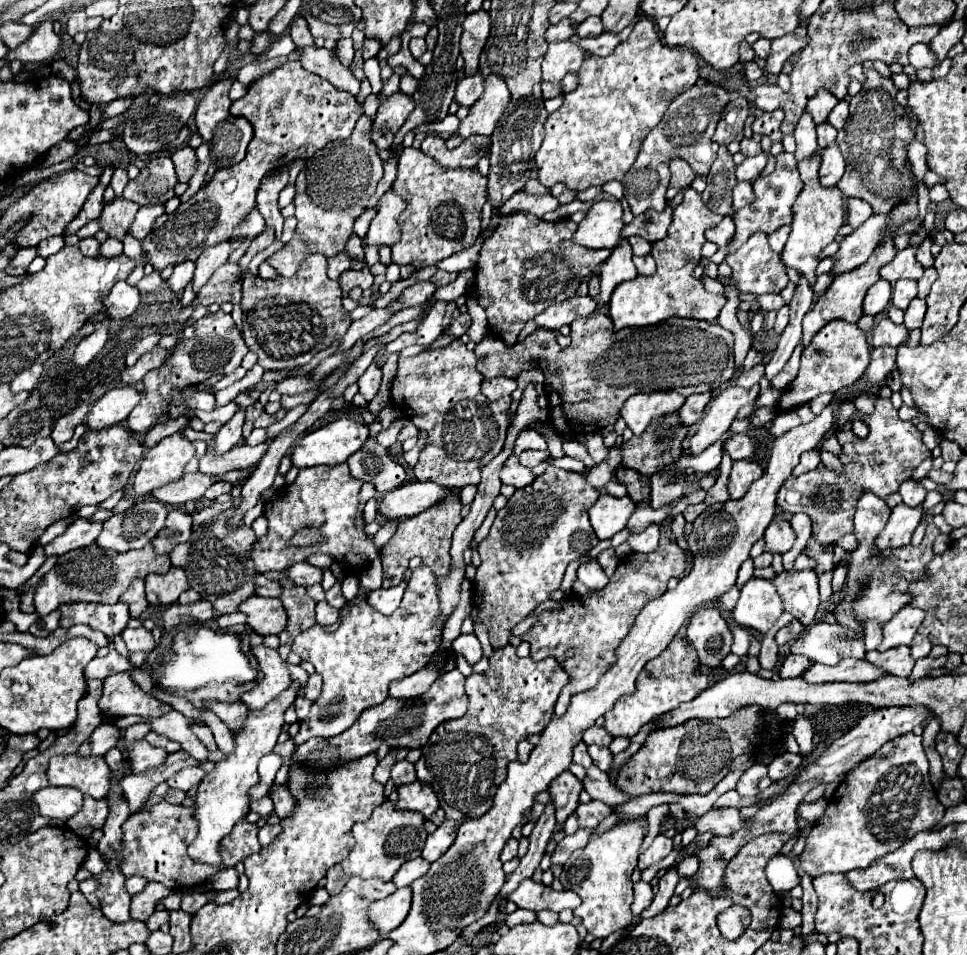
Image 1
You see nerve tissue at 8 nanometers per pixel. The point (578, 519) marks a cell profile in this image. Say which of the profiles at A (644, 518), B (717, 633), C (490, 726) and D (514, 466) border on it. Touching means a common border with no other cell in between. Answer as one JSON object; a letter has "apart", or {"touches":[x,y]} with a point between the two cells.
{"A":"apart","B":"apart","C":{"touches":[501,647]},"D":{"touches":[527,485]}}

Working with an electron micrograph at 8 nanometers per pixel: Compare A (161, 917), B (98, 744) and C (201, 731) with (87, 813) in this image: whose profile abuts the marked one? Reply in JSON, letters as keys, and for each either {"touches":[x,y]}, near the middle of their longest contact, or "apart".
{"A":"apart","B":"apart","C":"apart"}

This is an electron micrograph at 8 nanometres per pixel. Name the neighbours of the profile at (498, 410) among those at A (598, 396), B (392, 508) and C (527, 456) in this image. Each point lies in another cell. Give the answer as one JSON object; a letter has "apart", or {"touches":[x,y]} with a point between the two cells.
{"A":{"touches":[476,365]},"B":{"touches":[434,482]},"C":"apart"}

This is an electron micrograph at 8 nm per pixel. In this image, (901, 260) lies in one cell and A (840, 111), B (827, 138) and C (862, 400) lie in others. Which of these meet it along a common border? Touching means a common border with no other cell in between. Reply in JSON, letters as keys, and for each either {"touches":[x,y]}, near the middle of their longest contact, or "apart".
{"A":"apart","B":"apart","C":"apart"}

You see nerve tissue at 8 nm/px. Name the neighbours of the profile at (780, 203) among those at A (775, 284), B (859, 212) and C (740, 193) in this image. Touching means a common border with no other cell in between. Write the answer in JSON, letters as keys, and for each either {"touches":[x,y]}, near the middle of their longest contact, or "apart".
{"A":{"touches":[747,240]},"B":"apart","C":{"touches":[751,201]}}

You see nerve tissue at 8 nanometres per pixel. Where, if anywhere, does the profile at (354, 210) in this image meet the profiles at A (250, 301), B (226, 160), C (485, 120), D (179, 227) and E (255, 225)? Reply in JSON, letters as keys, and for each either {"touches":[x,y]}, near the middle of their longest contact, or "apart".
{"A":{"touches":[302,262]},"B":"apart","C":"apart","D":{"touches":[336,139]},"E":"apart"}

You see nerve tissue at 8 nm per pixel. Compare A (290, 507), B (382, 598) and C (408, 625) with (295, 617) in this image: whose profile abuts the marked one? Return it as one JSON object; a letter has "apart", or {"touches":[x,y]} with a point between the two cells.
{"A":{"touches":[274,570]},"B":"apart","C":{"touches":[305,629]}}

